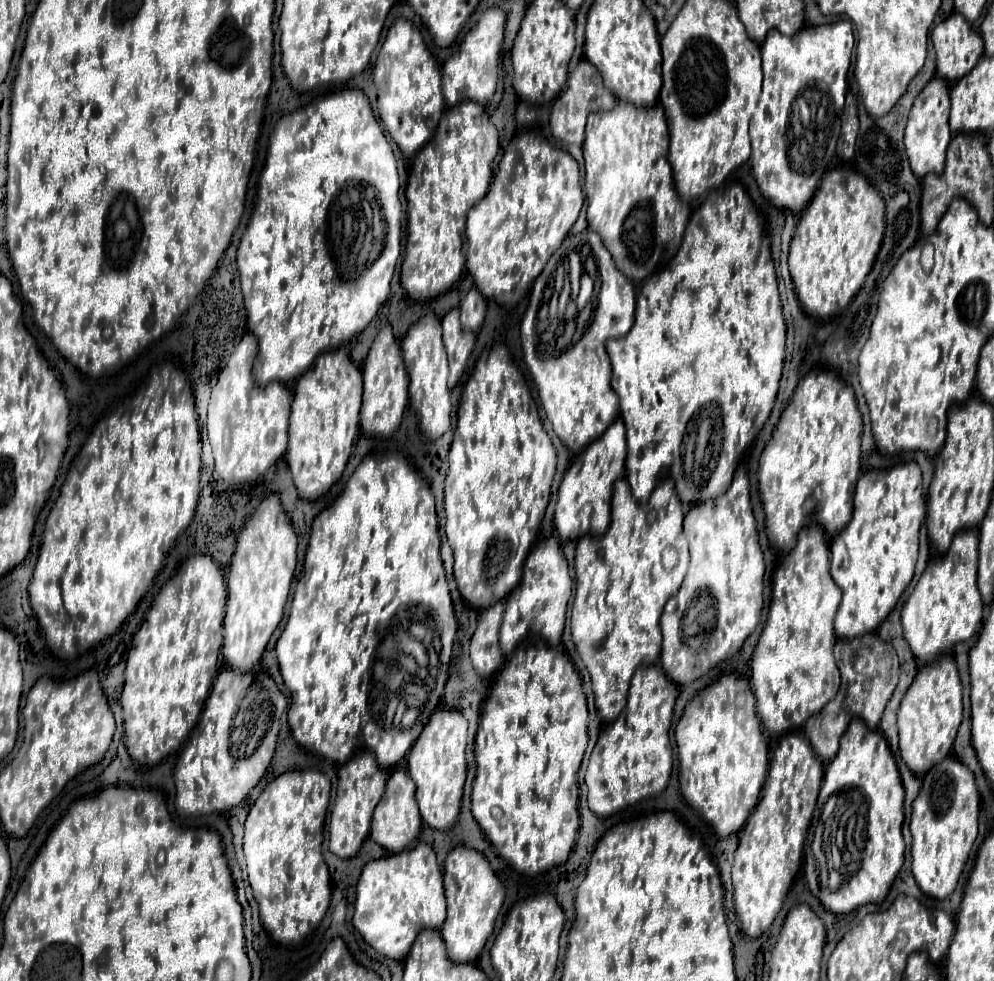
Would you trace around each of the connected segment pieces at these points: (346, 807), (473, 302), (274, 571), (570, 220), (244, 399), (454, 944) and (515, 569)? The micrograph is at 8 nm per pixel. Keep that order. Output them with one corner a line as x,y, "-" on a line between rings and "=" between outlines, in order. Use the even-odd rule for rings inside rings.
359,752
351,762
341,766
339,782
337,782
337,796
331,808
331,822
329,822
329,850
337,858
353,858
363,840
369,834
371,816
375,806
379,804
387,782
387,772
381,770
371,756
371,752
=
471,288
461,302
461,326
465,332
479,332
485,318
485,300
483,296
=
279,496
265,498
255,514
243,526
237,540
237,550
231,560
227,578
227,612
225,612
225,662
239,670
251,672
261,660
267,642
283,618
283,608
289,598
291,580
297,566
297,536
281,508
=
525,132
525,134
519,134
517,138
511,140
511,144
507,146
505,154
503,154
503,160
499,164
499,172
495,174
491,186
489,186
489,192
487,196
475,204
471,210
469,210
469,216
467,216
467,242
469,242
469,248
467,248
466,254
466,270
473,276
473,284
475,288
479,288
479,292
483,292
483,296
495,300
499,306
517,306
519,300
531,290
531,284
535,282
535,278
539,276
539,272
543,272
547,260
553,256
553,252
563,244
563,240
567,238
571,226
575,224
579,212
581,212
581,206
583,206
583,188
581,188
581,174
579,174
579,166
575,162
575,158
563,150
557,150
553,148
543,136
539,136
537,132
=
245,334
221,370
219,380
211,392
207,430
213,446
215,470
227,482
249,482
263,476
287,448
287,426
293,394
283,384
267,384
263,388
253,384
253,334
=
457,846
445,860
445,898
447,898
447,920
441,928
441,938
447,948
447,958
455,964
475,962
487,944
499,910
505,900
505,890
499,878
493,874
487,858
471,848
=
495,344
495,348
487,354
487,358
481,358
479,364
475,366
469,382
465,384
463,388
463,398
461,398
461,406
459,406
459,412
457,412
457,428
455,428
455,436
453,436
453,442
451,442
451,450
449,450
449,472
447,472
447,480
445,480
445,514
447,514
447,524
445,524
445,532
447,532
447,538
449,538
449,544
453,548
453,556
455,556
455,582
459,586
459,592
461,596
465,598
465,602
473,608
489,608
491,604
495,604
495,600
503,600
511,594
511,588
515,588
515,584
519,584
521,576
523,576
523,560
527,558
527,552
531,550
531,546
535,544
535,538
537,538
537,530
541,526
541,520
545,516
545,508
549,504
549,496
551,496
551,482
553,482
553,476
555,476
555,466
557,466
557,452
555,452
555,446
551,442
551,438
547,436
543,424
541,424
541,418
537,414
537,408
535,408
535,402
529,394
529,388
523,380
523,376
519,374
519,370
513,366
505,346
499,346

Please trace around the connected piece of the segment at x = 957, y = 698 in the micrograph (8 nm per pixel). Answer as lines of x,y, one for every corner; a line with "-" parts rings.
941,656
937,662
921,668
909,686
897,712
897,726
901,758
915,776
923,776
935,764
939,764
939,760
945,760
951,754
963,714
961,694
963,686
959,680
957,664
951,656

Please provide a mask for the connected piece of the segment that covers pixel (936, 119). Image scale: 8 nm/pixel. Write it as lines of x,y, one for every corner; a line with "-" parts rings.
935,76
915,98
913,108
909,112
909,120
907,120
907,130
905,130
905,148
907,148
909,164
915,176
923,178
927,172
943,172
943,160
945,160
949,142
951,142
949,86
943,78

